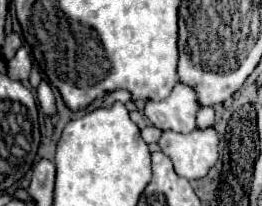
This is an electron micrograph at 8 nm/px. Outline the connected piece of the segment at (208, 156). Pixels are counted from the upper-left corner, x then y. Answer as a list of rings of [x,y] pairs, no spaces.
[[[213,126],[199,130],[195,128],[191,134],[179,134],[173,130],[165,130],[161,140],[159,140],[161,150],[173,160],[175,172],[187,180],[195,180],[195,178],[203,178],[211,166],[215,166],[215,162],[219,160],[219,134]]]

